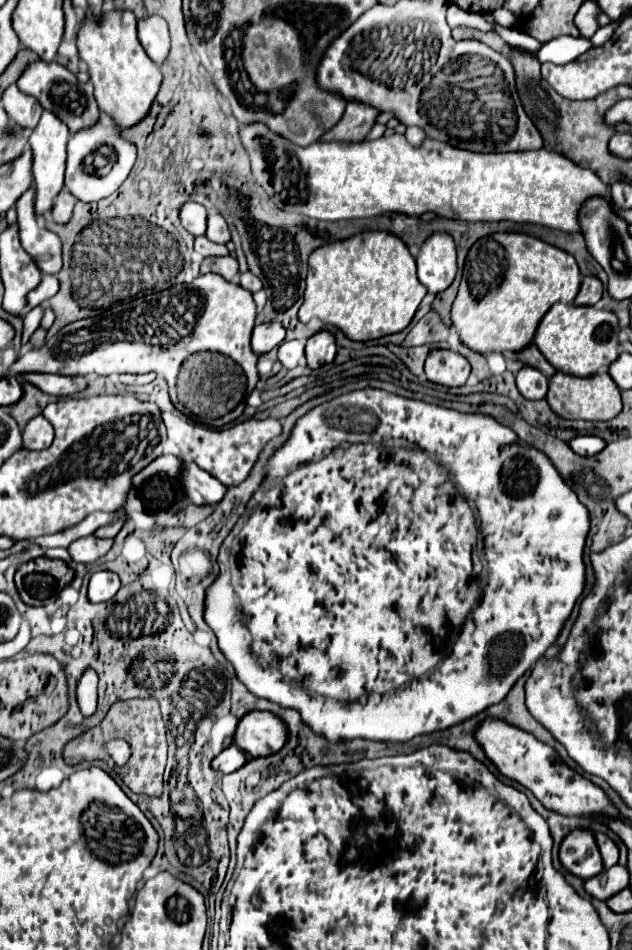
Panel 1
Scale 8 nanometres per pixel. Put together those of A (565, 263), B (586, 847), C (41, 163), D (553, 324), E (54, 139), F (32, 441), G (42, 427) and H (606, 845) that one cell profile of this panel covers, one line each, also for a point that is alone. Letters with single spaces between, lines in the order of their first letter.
A
B
C E
D
F G
H

